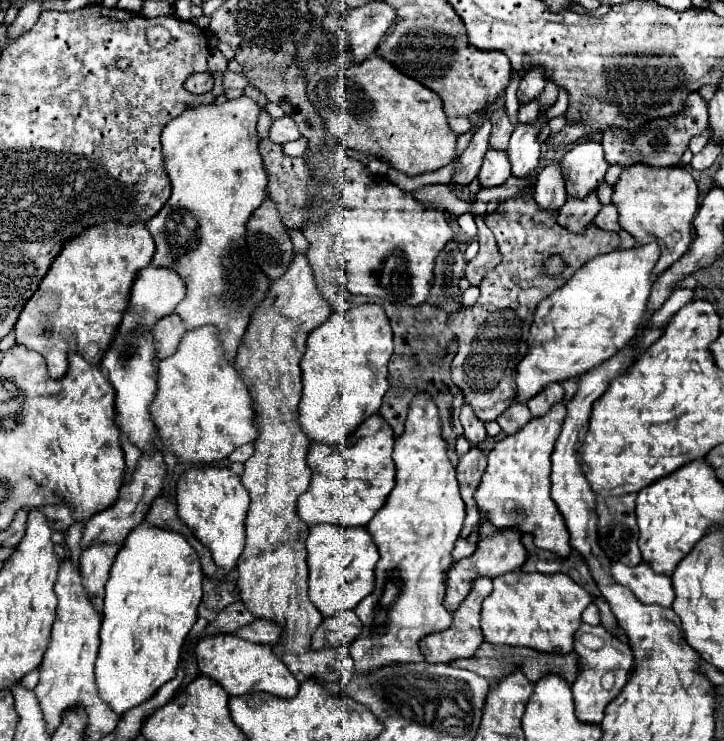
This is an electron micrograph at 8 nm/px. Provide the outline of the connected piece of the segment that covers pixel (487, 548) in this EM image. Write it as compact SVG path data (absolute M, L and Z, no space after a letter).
M484 522L480 526L480 542L478 542L478 548L476 552L470 556L470 558L464 558L460 562L456 562L450 570L448 570L448 580L446 580L446 600L444 600L444 606L454 612L456 606L460 606L460 602L468 596L470 588L472 588L472 582L480 576L486 576L486 578L498 578L498 576L504 576L508 572L518 572L520 566L526 562L528 558L528 552L526 548L522 546L520 542L520 532L518 530L496 530L492 528L492 524Z

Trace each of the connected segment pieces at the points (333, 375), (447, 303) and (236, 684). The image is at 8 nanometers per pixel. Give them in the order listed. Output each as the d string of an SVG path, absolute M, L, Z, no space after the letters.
M362 304L348 312L334 312L324 324L308 336L308 348L302 356L302 400L300 400L300 428L312 444L340 446L370 414L376 414L382 396L388 390L388 360L392 356L392 328L378 304Z
M450 242L436 258L436 284L432 288L428 304L442 308L448 314L460 310L460 306L454 302L454 294L458 292L458 280L462 278L464 268L466 260L462 248L458 248L456 242Z
M218 634L198 642L196 660L200 672L212 678L216 684L220 684L228 692L228 696L268 692L280 698L294 698L298 694L300 684L296 682L292 672L284 666L284 662L272 652L272 646L252 644L234 634Z

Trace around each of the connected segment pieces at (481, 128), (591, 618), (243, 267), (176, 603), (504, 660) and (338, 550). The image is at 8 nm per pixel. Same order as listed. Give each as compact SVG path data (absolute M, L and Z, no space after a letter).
M482 114L478 122L478 132L474 134L470 146L462 152L458 166L454 168L452 184L468 186L478 176L484 152L488 150L488 138L490 138L490 120L488 120L488 114Z
M593 602L582 613L582 621L591 626L600 624L599 610Z
M242 96L238 100L226 100L224 104L192 108L190 112L184 112L168 122L162 130L162 160L172 184L172 196L164 208L146 222L146 228L156 244L152 264L158 268L172 268L186 284L186 296L176 306L176 314L184 320L188 330L206 324L216 326L218 340L230 364L236 360L236 348L242 344L252 312L260 306L270 288L268 276L264 276L258 266L250 264L244 240L246 224L252 212L268 198L268 174L258 152L258 112L258 104L248 96Z
M138 526L124 540L104 596L104 618L100 628L100 652L96 658L96 686L100 698L122 716L130 708L146 702L156 690L176 676L180 664L180 652L198 620L198 604L202 600L202 568L196 550L186 542L182 534L166 532L154 526Z
M484 642L472 658L462 658L462 660L456 660L452 664L466 668L466 670L472 670L478 676L484 676L488 680L500 680L502 676L508 676L508 674L512 674L520 668L532 684L536 684L536 680L540 680L542 676L548 676L548 674L558 674L572 684L572 680L576 680L576 664L580 664L580 660L576 660L574 652L566 654L566 656L562 656L562 654L542 654L542 652L536 652L536 650L530 650L530 648L512 648L512 646L496 646L494 648L492 644Z
M318 524L310 528L308 544L308 598L322 616L334 616L342 610L352 610L374 590L374 566L378 550L366 528L348 528Z

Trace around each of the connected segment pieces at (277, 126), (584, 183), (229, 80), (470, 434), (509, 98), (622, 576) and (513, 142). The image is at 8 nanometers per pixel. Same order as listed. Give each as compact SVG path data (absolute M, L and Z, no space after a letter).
M282 116L282 118L272 122L272 126L270 126L270 140L278 142L278 144L284 144L284 142L298 140L298 138L300 138L298 126L294 124L294 120L290 116Z
M594 140L578 142L562 156L560 170L566 182L568 196L580 198L588 196L588 192L598 190L608 170L602 144Z
M224 72L224 88L246 88L246 78L242 74Z
M468 404L462 406L460 420L462 420L462 426L464 426L464 438L470 442L472 448L478 448L486 440L484 424L474 416L474 410Z
M512 76L512 84L506 88L506 94L504 94L504 108L506 108L506 112L508 112L508 116L510 116L510 122L512 122L514 128L516 128L516 124L518 124L516 112L518 112L518 108L520 108L520 102L518 102L518 98L516 98L518 82L520 82L520 78L518 78L518 76Z
M642 562L634 570L624 564L612 564L612 578L618 584L628 586L638 600L644 604L660 604L660 606L672 606L674 602L674 588L672 580L668 576L652 572L652 568Z
M540 116L534 124L518 124L518 128L510 138L508 158L512 166L512 176L516 178L524 178L532 174L540 164L540 142L538 142L540 128L538 126L540 126Z

